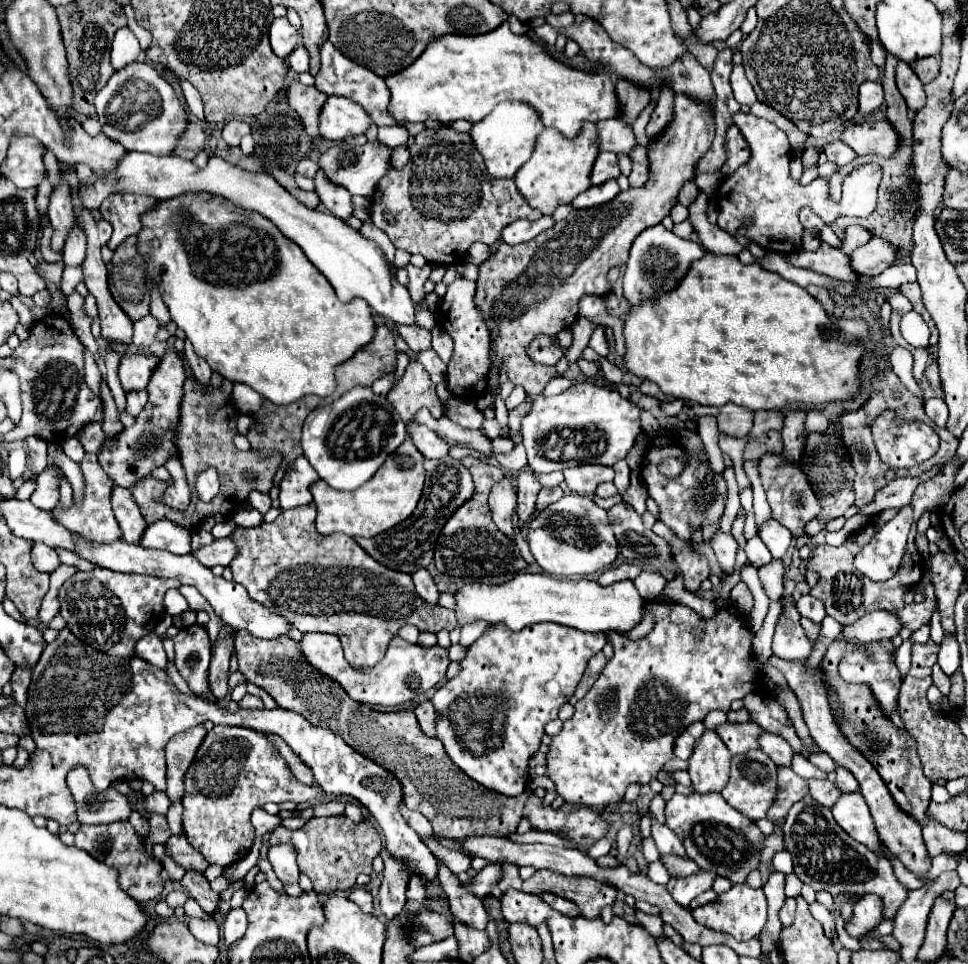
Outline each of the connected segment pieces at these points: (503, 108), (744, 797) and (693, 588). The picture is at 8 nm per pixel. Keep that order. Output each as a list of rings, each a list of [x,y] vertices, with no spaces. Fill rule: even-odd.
[[[504,101],[498,103],[494,111],[486,115],[482,121],[474,123],[474,127],[470,129],[470,139],[476,151],[482,155],[488,173],[494,179],[502,179],[502,177],[514,177],[514,173],[530,159],[534,149],[534,139],[542,129],[544,125],[540,123],[538,113],[530,105],[518,101]]]
[[[752,749],[746,755],[734,755],[730,763],[730,779],[722,789],[722,797],[730,803],[736,811],[742,811],[752,821],[764,819],[768,807],[772,805],[776,795],[776,765],[774,761],[764,755],[760,749]]]
[[[656,521],[656,525],[652,527],[652,531],[656,535],[660,535],[664,541],[668,541],[670,549],[674,551],[674,557],[676,557],[676,565],[682,573],[682,579],[684,579],[684,587],[690,591],[690,593],[696,593],[700,589],[700,583],[710,575],[710,567],[708,567],[708,561],[706,557],[700,557],[694,549],[692,549],[692,543],[682,543],[682,539],[678,539],[674,535],[674,531],[670,527],[666,527],[664,523]]]

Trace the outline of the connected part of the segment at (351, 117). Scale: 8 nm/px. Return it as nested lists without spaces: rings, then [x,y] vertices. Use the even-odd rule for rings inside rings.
[[[330,95],[322,105],[318,131],[322,139],[342,141],[348,135],[366,133],[368,125],[372,125],[372,119],[362,107],[358,107],[358,103],[346,97]]]

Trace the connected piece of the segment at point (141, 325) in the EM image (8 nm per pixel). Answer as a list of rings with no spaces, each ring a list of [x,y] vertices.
[[[146,315],[140,321],[134,321],[134,345],[140,351],[146,351],[154,341],[154,335],[158,333],[158,329],[160,329],[158,321],[152,315]]]

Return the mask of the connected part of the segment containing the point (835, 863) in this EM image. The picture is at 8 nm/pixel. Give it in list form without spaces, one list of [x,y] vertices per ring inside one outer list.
[[[806,795],[806,799],[794,803],[788,811],[784,823],[784,841],[794,859],[794,873],[800,881],[812,885],[814,891],[824,889],[832,895],[876,893],[882,895],[884,907],[900,907],[902,901],[898,895],[908,895],[908,887],[902,887],[902,883],[898,883],[890,861],[886,857],[878,857],[876,853],[868,851],[866,845],[846,835],[846,831],[842,831],[842,827],[838,827],[834,821],[830,809],[814,803],[812,795]]]

